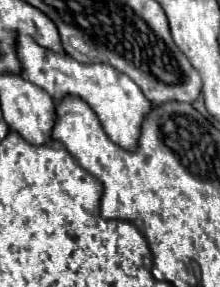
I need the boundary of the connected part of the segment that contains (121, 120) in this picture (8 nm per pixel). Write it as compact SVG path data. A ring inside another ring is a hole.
M23 35L17 37L17 53L19 61L23 63L23 75L27 75L31 83L45 89L55 101L61 101L65 95L75 95L83 99L95 111L103 125L103 131L113 143L117 143L125 151L137 151L141 127L145 123L147 113L153 111L153 103L143 95L135 81L131 81L127 75L115 71L111 65L105 63L83 65L69 55L61 57L49 49L39 47L31 37Z

